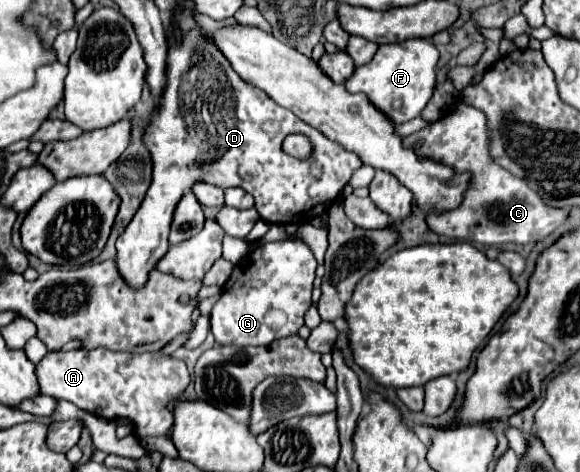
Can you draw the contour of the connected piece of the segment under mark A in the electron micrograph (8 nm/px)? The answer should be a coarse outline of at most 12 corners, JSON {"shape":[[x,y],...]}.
{"shape":[[50,351],[40,393],[138,437],[166,435],[190,383],[162,353]]}

